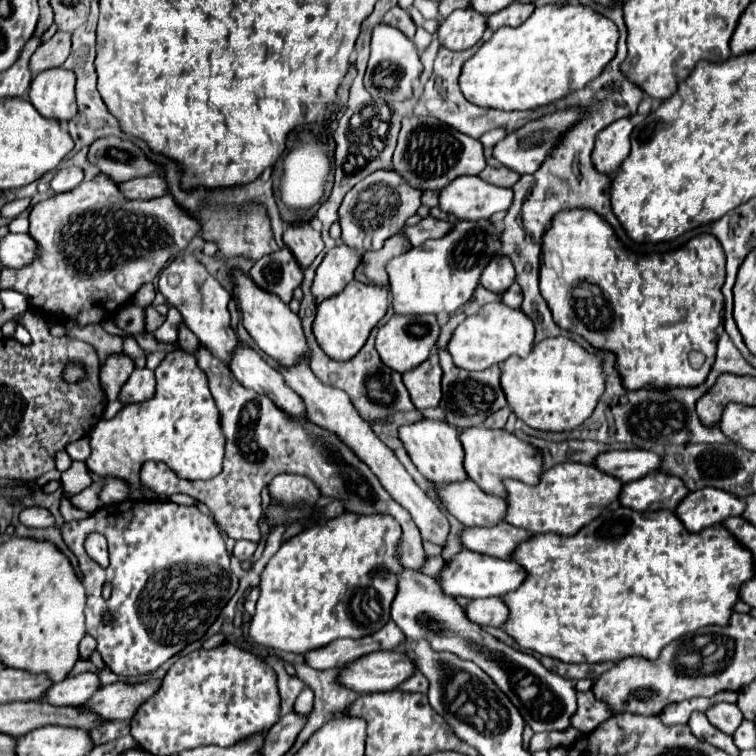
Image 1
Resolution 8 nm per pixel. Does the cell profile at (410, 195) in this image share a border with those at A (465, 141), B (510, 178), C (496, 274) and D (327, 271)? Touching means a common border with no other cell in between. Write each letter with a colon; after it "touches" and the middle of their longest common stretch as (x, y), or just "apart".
A: touches (407, 180)
B: apart
C: apart
D: touches (351, 247)

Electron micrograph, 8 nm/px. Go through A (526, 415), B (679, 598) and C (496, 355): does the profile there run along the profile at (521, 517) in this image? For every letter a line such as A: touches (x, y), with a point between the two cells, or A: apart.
A: apart
B: touches (575, 532)
C: apart

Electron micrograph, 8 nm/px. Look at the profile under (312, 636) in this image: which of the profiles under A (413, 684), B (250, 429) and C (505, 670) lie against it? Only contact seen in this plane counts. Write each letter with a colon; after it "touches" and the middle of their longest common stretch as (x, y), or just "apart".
A: apart
B: touches (393, 519)
C: touches (396, 592)

